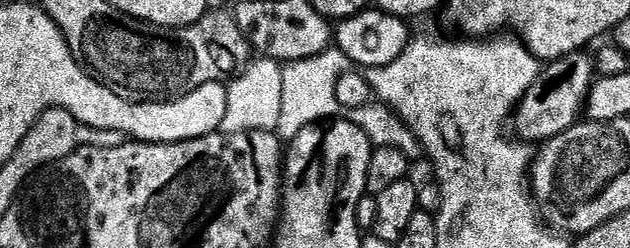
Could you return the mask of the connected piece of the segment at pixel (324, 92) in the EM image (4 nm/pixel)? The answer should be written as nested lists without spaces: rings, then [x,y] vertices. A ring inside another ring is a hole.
[[[334,46],[313,58],[286,65],[281,78],[281,122],[277,129],[280,141],[290,142],[310,124],[327,122],[340,115],[337,102],[337,78],[348,67],[347,55]]]

